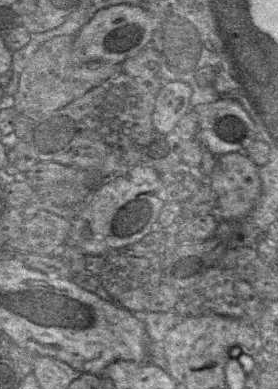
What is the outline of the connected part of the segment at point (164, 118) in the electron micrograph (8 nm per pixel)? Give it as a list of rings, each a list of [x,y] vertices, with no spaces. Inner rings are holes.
[[[165,82],[156,96],[153,112],[155,131],[170,133],[176,129],[179,121],[192,109],[191,94],[190,86],[184,82]]]

